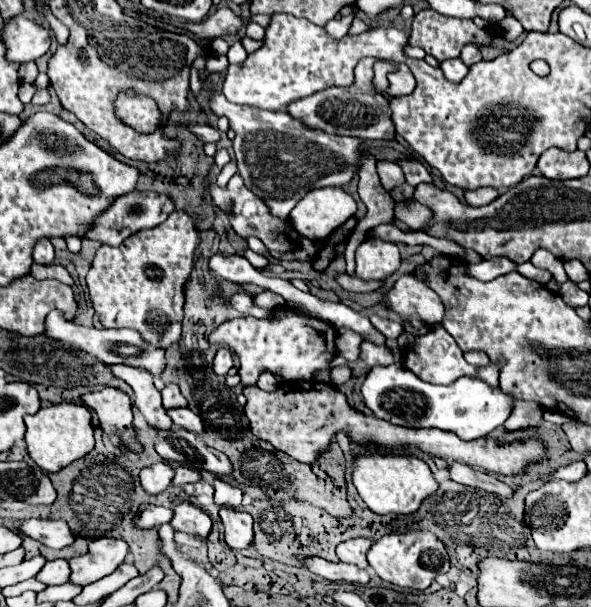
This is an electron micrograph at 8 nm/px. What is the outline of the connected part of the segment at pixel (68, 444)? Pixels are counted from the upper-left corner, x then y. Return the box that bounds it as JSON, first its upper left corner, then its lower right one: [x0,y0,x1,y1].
[25,403,93,473]

